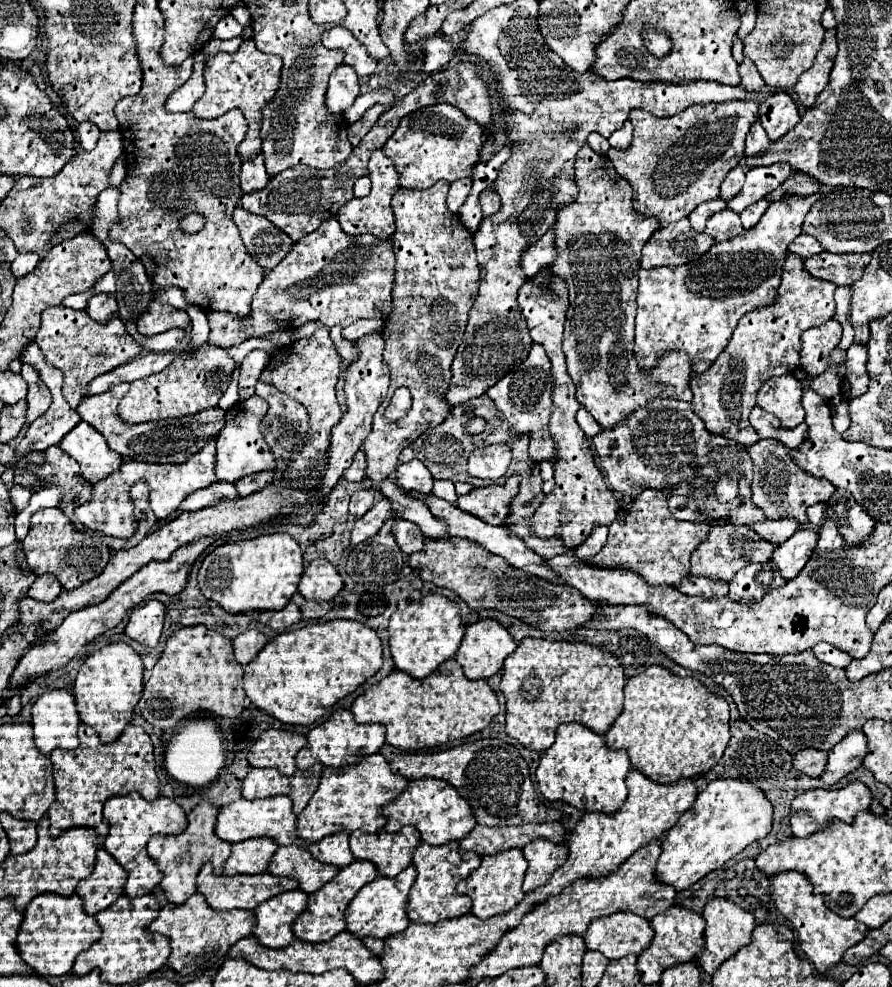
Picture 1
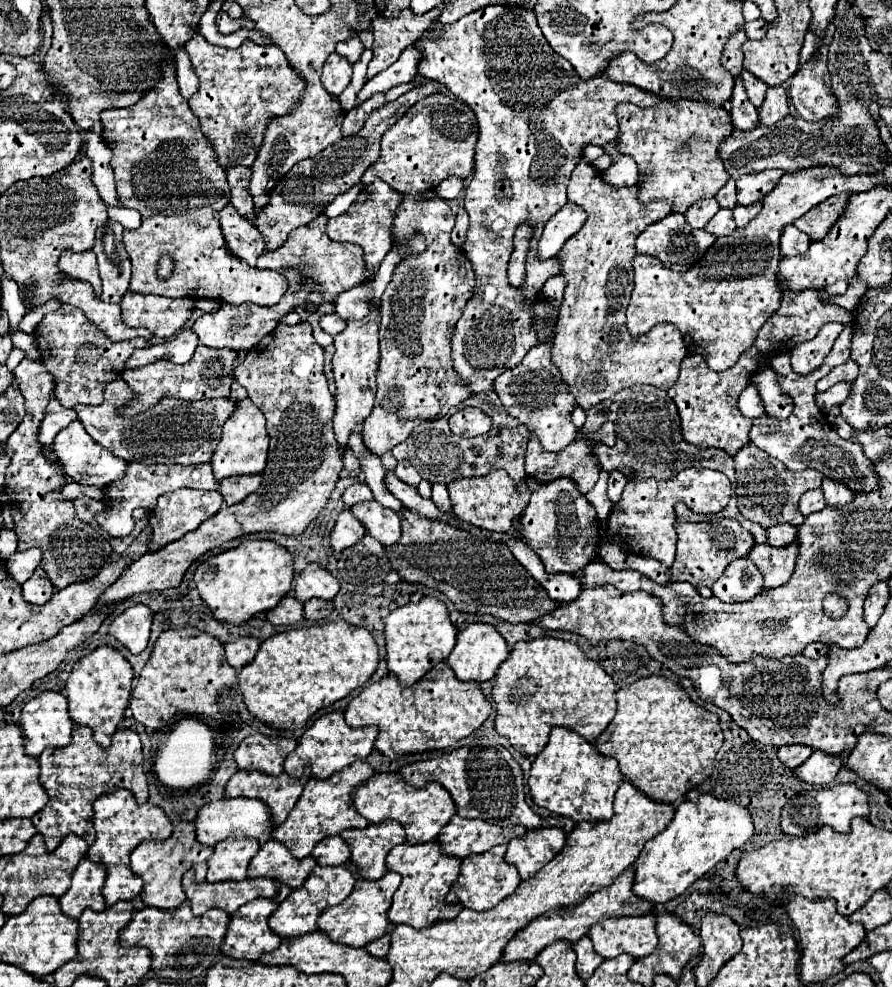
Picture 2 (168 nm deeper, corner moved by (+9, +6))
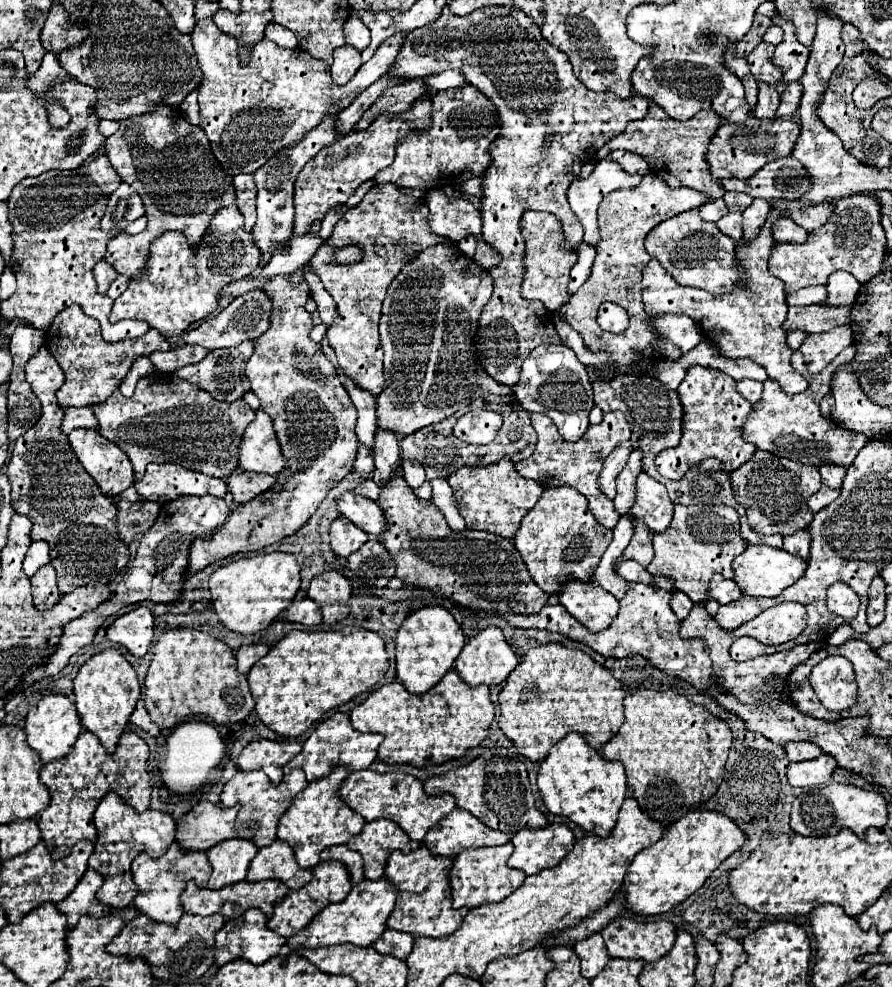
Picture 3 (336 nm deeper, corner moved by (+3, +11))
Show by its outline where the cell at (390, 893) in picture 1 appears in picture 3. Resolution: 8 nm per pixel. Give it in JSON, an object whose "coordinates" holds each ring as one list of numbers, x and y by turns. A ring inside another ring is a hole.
{"coordinates":[[381,878,377,882,361,880,359,884,353,884,353,890,343,902,329,904,325,910,321,910,305,928,303,932,297,932,295,936,287,938,287,946,291,950,295,948,319,948,319,946,333,946,333,944,355,944,361,948,371,946,385,930,387,930,387,918,393,912,397,898,397,888,387,878]]}

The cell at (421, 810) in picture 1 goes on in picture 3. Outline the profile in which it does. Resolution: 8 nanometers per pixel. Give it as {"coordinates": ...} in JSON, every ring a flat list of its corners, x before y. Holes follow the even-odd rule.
{"coordinates":[[369,768,351,772,351,776,347,776,347,780,343,780,343,784,339,788,339,796,345,800,345,804,349,808,359,812,367,822,377,820,377,818,393,820,395,824,399,824,405,830,405,834,411,840,417,840,417,842,423,842,427,832,435,824,439,824,447,814,451,814,457,806,455,798,451,794,427,796,423,790,423,784,411,774,403,774,403,772,381,774,381,772,373,772]]}

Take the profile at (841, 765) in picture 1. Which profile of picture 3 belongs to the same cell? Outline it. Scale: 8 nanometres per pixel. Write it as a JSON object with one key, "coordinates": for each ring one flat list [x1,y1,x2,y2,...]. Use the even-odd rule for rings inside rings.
{"coordinates":[[821,754,815,760,807,762,795,762,787,770,789,784,793,788,805,788,805,786,823,786,831,782,831,774,837,768,835,758]]}

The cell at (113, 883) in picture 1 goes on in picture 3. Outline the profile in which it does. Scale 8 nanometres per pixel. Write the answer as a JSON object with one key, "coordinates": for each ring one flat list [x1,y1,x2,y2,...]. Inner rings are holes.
{"coordinates":[[87,870,79,880,79,884,75,886,75,890,57,904,57,908,69,918,69,928,75,928,83,914,107,916,111,912,111,908,101,904,97,898,99,884,103,884,103,878,99,876,99,872]]}

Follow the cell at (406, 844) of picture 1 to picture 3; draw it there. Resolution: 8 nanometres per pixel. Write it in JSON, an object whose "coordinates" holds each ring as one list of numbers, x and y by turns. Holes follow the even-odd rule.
{"coordinates":[[375,820,367,822,363,826,363,832,353,836,347,846,361,852,365,878,379,880,385,872,387,856,397,848,407,854,411,850,409,842,409,836,399,826,391,824,389,820]]}

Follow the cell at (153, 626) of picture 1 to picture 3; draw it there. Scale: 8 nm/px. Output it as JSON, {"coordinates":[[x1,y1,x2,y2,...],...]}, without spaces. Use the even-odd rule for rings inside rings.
{"coordinates":[[139,606,119,616,109,628,107,638,121,644,135,656,143,656,153,640,153,612,147,606]]}

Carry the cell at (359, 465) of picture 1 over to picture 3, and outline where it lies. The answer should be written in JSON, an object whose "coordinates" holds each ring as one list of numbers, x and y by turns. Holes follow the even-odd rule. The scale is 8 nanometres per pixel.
{"coordinates":[[359,446,359,450,357,450,357,460,355,460,353,470,359,472,359,474,371,474,371,472,373,472,373,454,371,454,369,448]]}

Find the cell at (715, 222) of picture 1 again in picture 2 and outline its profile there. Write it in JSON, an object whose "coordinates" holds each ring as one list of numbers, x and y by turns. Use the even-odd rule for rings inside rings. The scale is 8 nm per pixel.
{"coordinates":[[719,209,715,213,715,217,707,223,705,231,713,233,713,235,731,235,737,229,735,221,733,221,733,211,731,209]]}

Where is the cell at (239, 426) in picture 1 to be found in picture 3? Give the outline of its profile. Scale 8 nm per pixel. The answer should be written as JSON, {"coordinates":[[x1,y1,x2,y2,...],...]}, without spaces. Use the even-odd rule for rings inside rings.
{"coordinates":[[255,410,255,420,245,428,243,444,239,448,239,468,277,474,283,466,285,460,281,456,271,418,263,410]]}

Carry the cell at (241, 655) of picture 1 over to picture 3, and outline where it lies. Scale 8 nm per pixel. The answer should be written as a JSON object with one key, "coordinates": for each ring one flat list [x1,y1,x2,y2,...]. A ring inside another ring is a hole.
{"coordinates":[[245,644,245,646,241,646,241,648,235,652,239,672,247,674,247,672,251,670,251,666,253,666,259,658,263,658,267,652,269,652,269,646,267,646,267,644]]}

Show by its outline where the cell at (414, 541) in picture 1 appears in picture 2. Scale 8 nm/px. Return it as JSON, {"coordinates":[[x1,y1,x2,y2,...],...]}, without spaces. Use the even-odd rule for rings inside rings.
{"coordinates":[[363,501,355,503,349,507,349,511,361,521,365,527,365,533,375,537,381,545,393,545,401,537,401,519,395,511,381,507,381,503,373,501]]}

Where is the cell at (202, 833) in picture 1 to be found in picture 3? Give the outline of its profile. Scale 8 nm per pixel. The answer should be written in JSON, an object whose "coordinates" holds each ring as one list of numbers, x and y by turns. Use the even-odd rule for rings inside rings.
{"coordinates":[[173,842,167,852,155,860,151,856,147,856,145,852,141,852,133,864,131,864,131,872,133,872,133,880,139,888,139,894,135,896,133,904,139,912,147,914,149,918,157,920,157,922,165,922,165,924,175,924,179,922,179,918,183,916,183,906,181,906,181,894,185,890,185,884,189,880,195,880,199,888,207,886,207,880,211,876,211,864,207,860,205,850,199,852,191,852,191,850,183,850,181,844]]}

